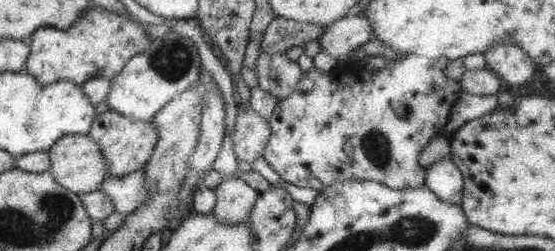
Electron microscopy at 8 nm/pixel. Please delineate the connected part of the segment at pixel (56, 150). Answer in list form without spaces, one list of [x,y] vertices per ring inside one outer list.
[[[66,135],[59,138],[47,151],[50,159],[49,171],[55,181],[66,190],[78,193],[91,193],[99,190],[99,186],[107,176],[107,166],[103,154],[87,135]]]

